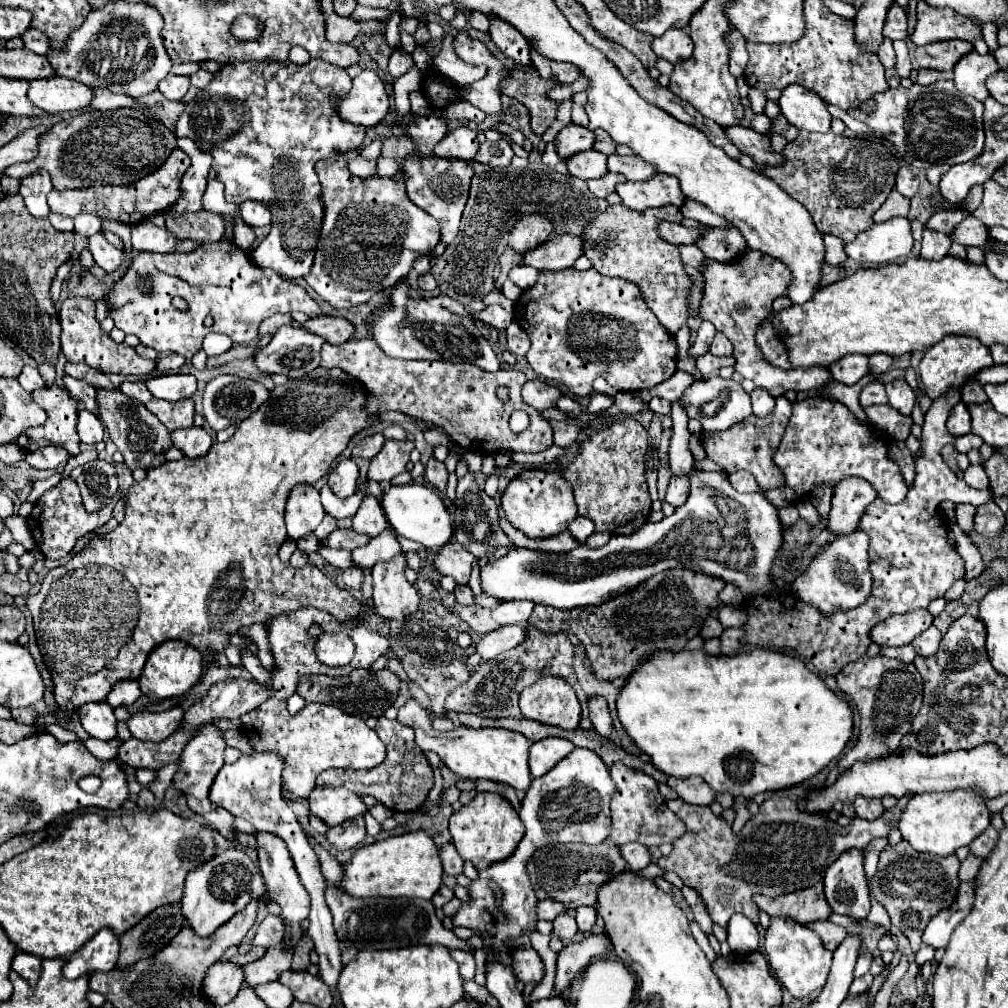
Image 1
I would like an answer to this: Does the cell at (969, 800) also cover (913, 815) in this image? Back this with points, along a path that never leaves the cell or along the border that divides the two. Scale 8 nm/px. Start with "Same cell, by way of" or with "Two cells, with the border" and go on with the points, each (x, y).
Same cell, by way of (942, 810)

